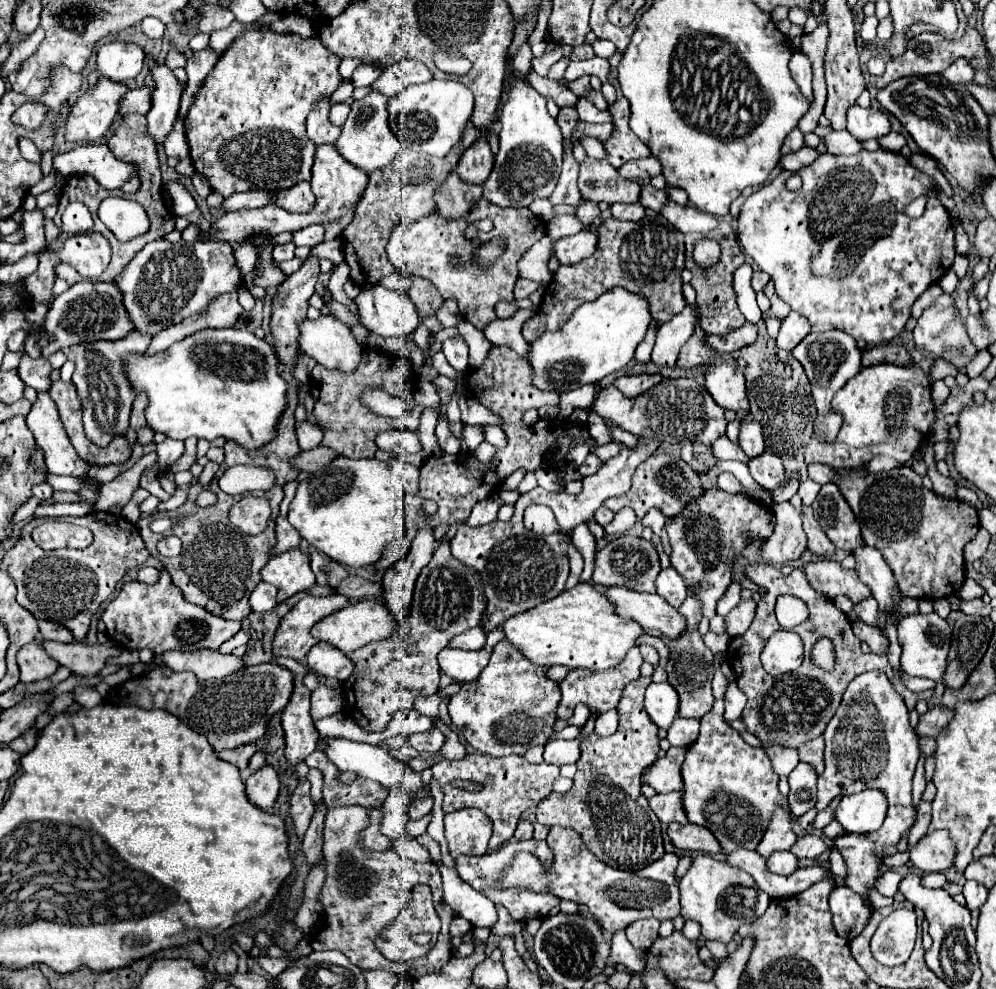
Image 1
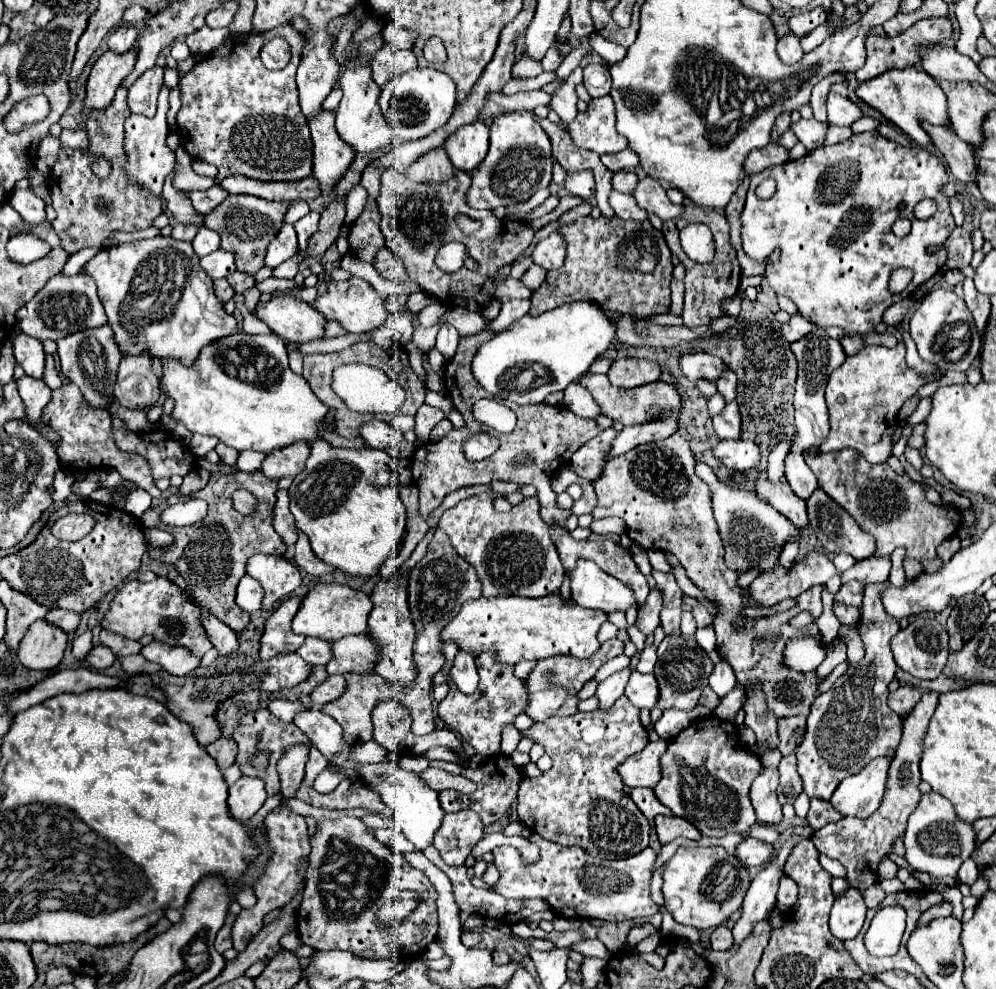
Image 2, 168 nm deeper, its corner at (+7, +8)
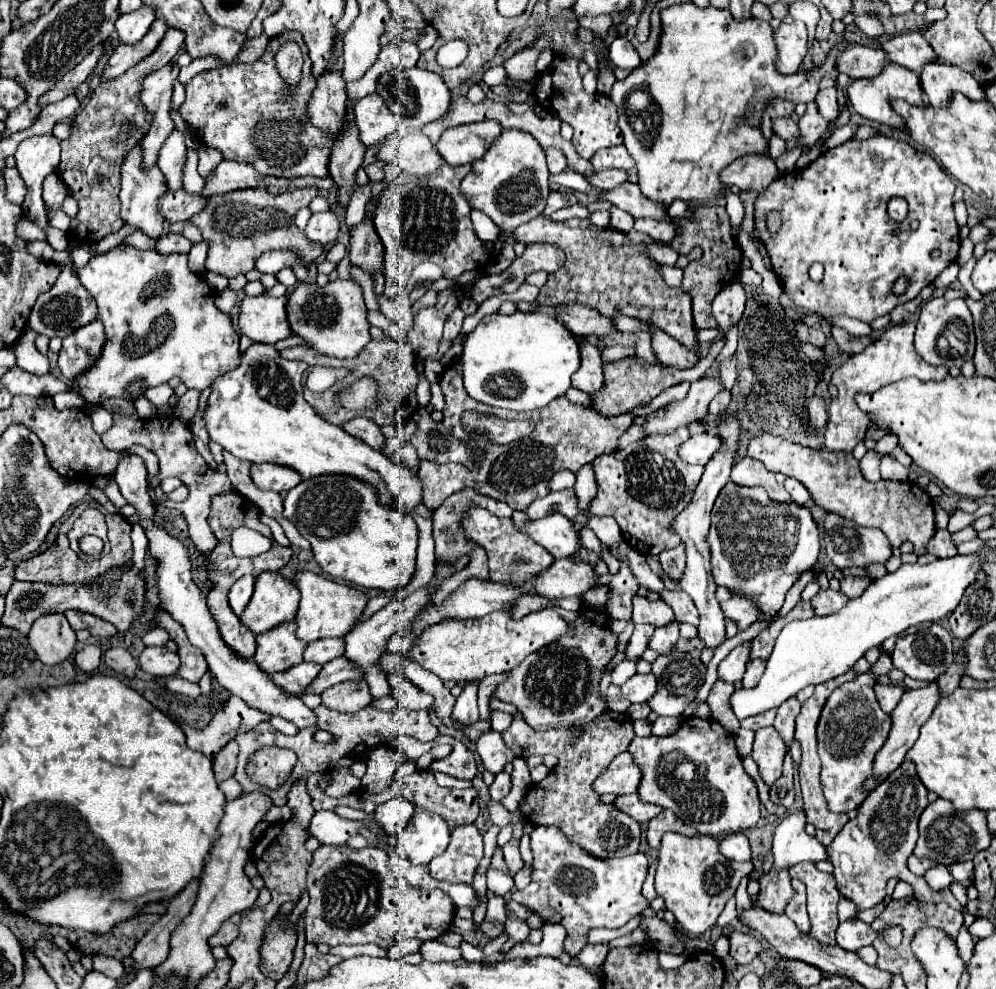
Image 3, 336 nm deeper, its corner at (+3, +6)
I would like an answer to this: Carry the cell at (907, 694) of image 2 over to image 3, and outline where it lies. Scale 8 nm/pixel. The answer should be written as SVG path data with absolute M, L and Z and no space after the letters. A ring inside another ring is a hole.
M877 684L875 686L875 694L877 694L877 700L881 704L881 710L885 710L887 714L891 714L893 708L899 704L903 692L905 692L905 688L895 686L895 684Z

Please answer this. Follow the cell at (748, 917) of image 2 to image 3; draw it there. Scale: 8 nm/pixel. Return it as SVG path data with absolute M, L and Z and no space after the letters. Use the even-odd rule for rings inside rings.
M797 810L783 818L775 830L773 838L773 856L777 868L791 868L797 862L809 860L809 862L819 862L819 860L829 860L829 854L817 838L805 834L805 814L803 810Z

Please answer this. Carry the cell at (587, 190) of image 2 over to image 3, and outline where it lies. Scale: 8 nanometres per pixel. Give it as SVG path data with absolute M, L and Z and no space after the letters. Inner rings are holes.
M543 148L543 152L545 152L545 156L547 156L545 160L547 160L549 174L559 174L559 172L563 172L563 168L567 166L567 160L565 160L563 152L557 150L557 148Z

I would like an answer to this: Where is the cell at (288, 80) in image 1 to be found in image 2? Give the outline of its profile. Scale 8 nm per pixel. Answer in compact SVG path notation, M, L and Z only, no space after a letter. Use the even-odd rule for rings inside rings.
M289 24L261 34L231 34L221 48L215 48L203 62L181 78L181 110L177 134L191 158L217 166L217 184L225 176L251 176L253 180L291 182L311 174L313 144L309 124L297 102L295 70L301 60L305 36ZM281 36L291 46L291 62L283 70L267 70L259 58L263 44ZM301 174L301 176L293 176Z

